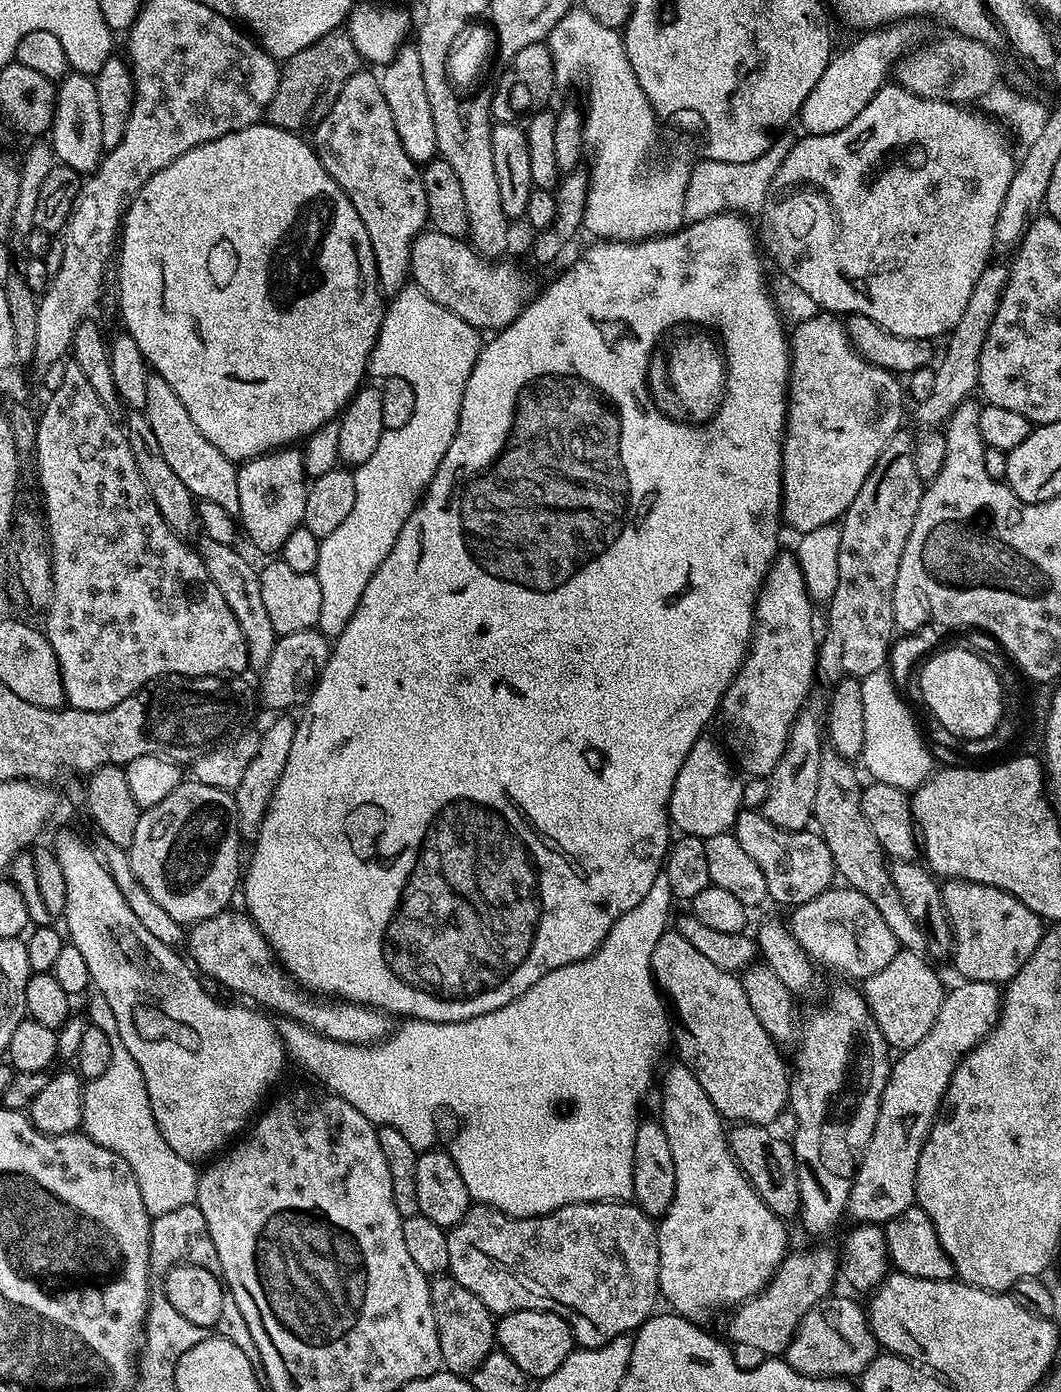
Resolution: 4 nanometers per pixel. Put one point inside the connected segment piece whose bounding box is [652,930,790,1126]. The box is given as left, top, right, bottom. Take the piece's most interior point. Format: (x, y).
(738, 1064)

